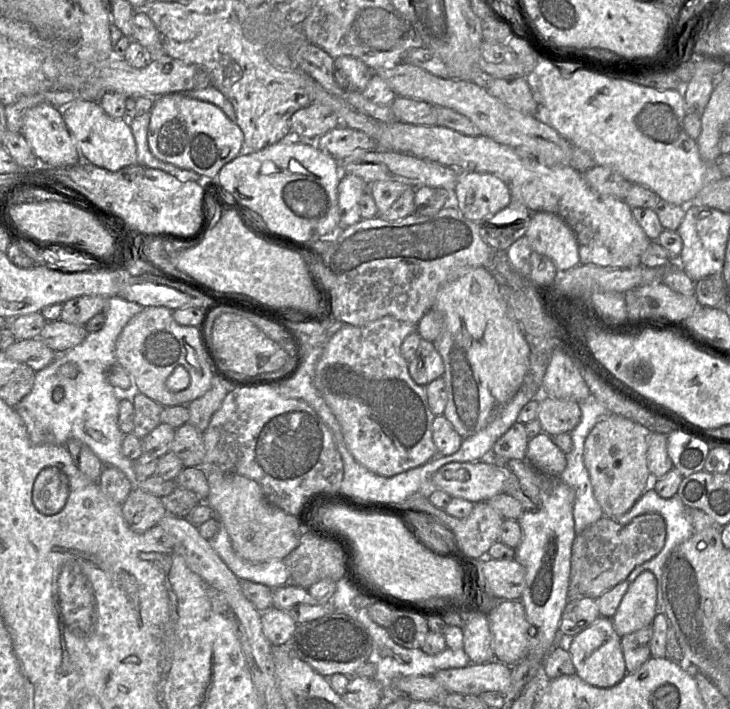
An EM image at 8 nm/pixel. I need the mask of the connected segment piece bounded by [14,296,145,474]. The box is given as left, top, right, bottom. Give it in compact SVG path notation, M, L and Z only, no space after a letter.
M121 296L108 297L103 312L106 317L103 327L96 332L88 333L85 339L73 348L57 352L52 363L36 372L31 391L14 407L26 426L32 444L65 446L70 439L76 439L88 445L105 466L117 467L125 474L125 470L119 466L122 460L122 442L125 436L118 425L119 403L122 394L109 384L105 377L105 370L116 363L116 341L119 334L130 319L143 311L144 308L142 305L127 301Z

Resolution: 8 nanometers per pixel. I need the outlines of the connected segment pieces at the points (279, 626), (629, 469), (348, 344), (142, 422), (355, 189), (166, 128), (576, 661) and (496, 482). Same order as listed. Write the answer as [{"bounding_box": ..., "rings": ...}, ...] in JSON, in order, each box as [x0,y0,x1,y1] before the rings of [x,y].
[{"bounding_box":[261,607,297,648],"rings":[[[275,607],[263,612],[261,623],[263,633],[273,648],[285,647],[297,626],[288,613]]]},{"bounding_box":[584,414,653,520],"rings":[[[610,414],[599,421],[590,431],[584,443],[584,464],[589,472],[590,482],[596,501],[600,505],[604,517],[615,520],[627,513],[641,497],[646,489],[653,489],[653,481],[649,475],[647,450],[650,442],[650,432],[642,425],[617,414]]]},{"bounding_box":[315,316,438,476],"rings":[[[391,316],[363,326],[345,326],[331,337],[316,366],[315,387],[336,416],[347,449],[359,464],[381,476],[394,476],[438,455],[432,438],[435,415],[429,407],[425,387],[411,378],[400,349],[404,339],[414,332],[416,325]]]},{"bounding_box":[128,390,163,439],"rings":[[[133,390],[128,394],[134,404],[134,428],[131,433],[143,439],[161,423],[163,406],[148,396]]]},{"bounding_box":[338,175,369,230],"rings":[[[343,175],[338,185],[338,206],[340,212],[339,230],[360,221],[359,201],[368,192],[369,186],[355,175]]]},{"bounding_box":[148,92,242,179],"rings":[[[174,92],[157,97],[150,114],[148,145],[153,156],[160,161],[215,179],[221,168],[241,153],[242,130],[212,103]]]},{"bounding_box":[566,616,627,688],"rings":[[[600,616],[585,630],[568,640],[566,647],[571,655],[576,675],[598,688],[610,688],[618,684],[627,674],[621,639],[615,632],[611,619]]]},{"bounding_box":[432,460,504,504],"rings":[[[485,460],[449,463],[432,476],[433,489],[474,504],[504,493],[504,482],[501,469]]]}]

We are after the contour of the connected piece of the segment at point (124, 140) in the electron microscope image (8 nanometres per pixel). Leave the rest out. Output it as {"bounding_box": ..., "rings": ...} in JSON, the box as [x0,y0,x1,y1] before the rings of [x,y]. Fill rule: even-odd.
{"bounding_box":[58,100,137,172],"rings":[[[87,100],[63,104],[58,106],[58,111],[66,122],[82,160],[111,172],[137,164],[136,143],[126,118],[112,118],[98,102]]]}

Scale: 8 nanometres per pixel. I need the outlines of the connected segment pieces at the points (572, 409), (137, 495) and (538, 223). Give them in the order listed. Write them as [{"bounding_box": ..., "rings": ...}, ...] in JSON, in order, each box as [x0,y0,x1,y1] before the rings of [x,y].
[{"bounding_box":[537,397,580,436],"rings":[[[545,397],[539,405],[537,418],[542,432],[549,436],[571,432],[580,422],[579,403],[571,400]]]},{"bounding_box":[122,488,167,533],"rings":[[[133,488],[122,504],[122,514],[128,526],[145,533],[167,514],[164,500],[139,488]]]},{"bounding_box":[525,212,580,272],"rings":[[[549,212],[532,213],[525,236],[530,247],[549,258],[558,272],[568,271],[580,264],[576,237],[558,215]]]}]

